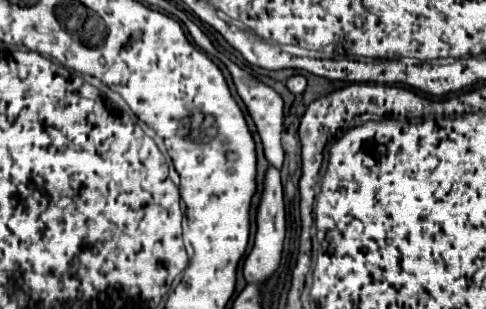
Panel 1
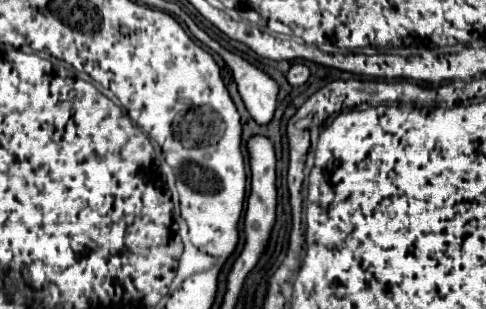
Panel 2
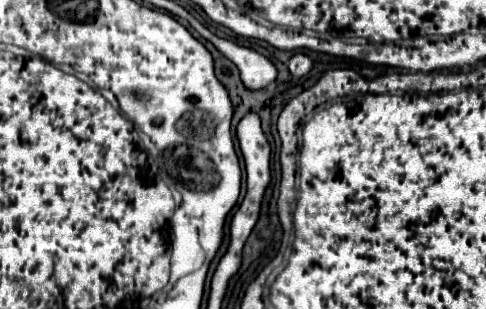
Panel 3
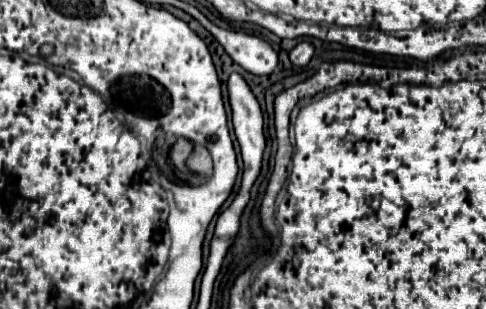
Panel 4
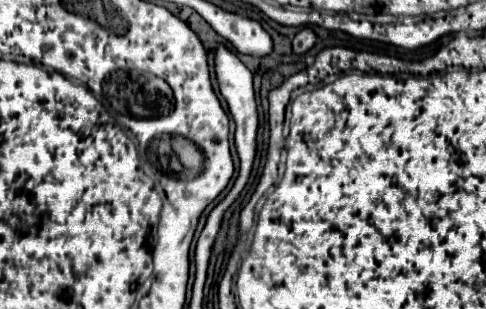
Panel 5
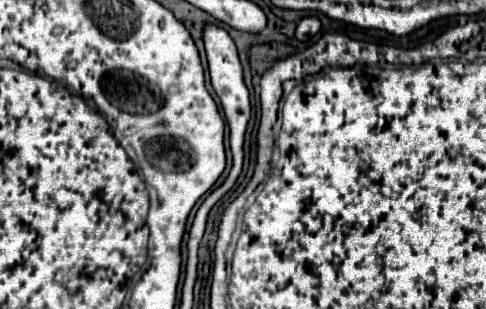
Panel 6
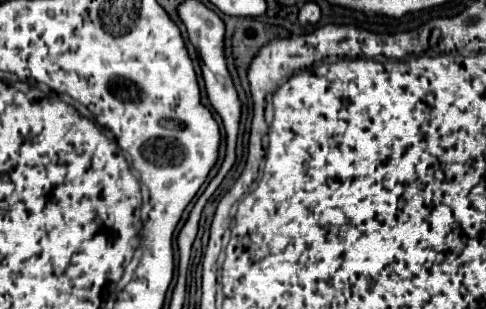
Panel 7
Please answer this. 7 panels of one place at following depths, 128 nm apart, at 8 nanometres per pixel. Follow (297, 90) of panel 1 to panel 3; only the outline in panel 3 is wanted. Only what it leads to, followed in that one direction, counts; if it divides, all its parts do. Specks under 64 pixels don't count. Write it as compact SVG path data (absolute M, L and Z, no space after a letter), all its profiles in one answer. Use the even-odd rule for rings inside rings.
M298 52L298 54L294 54L292 58L290 58L290 62L288 62L288 68L290 68L290 72L292 72L292 76L296 76L296 78L300 78L300 76L304 76L308 70L310 70L310 66L312 66L312 62L310 62L310 58L306 56L306 54L302 54L302 52Z

